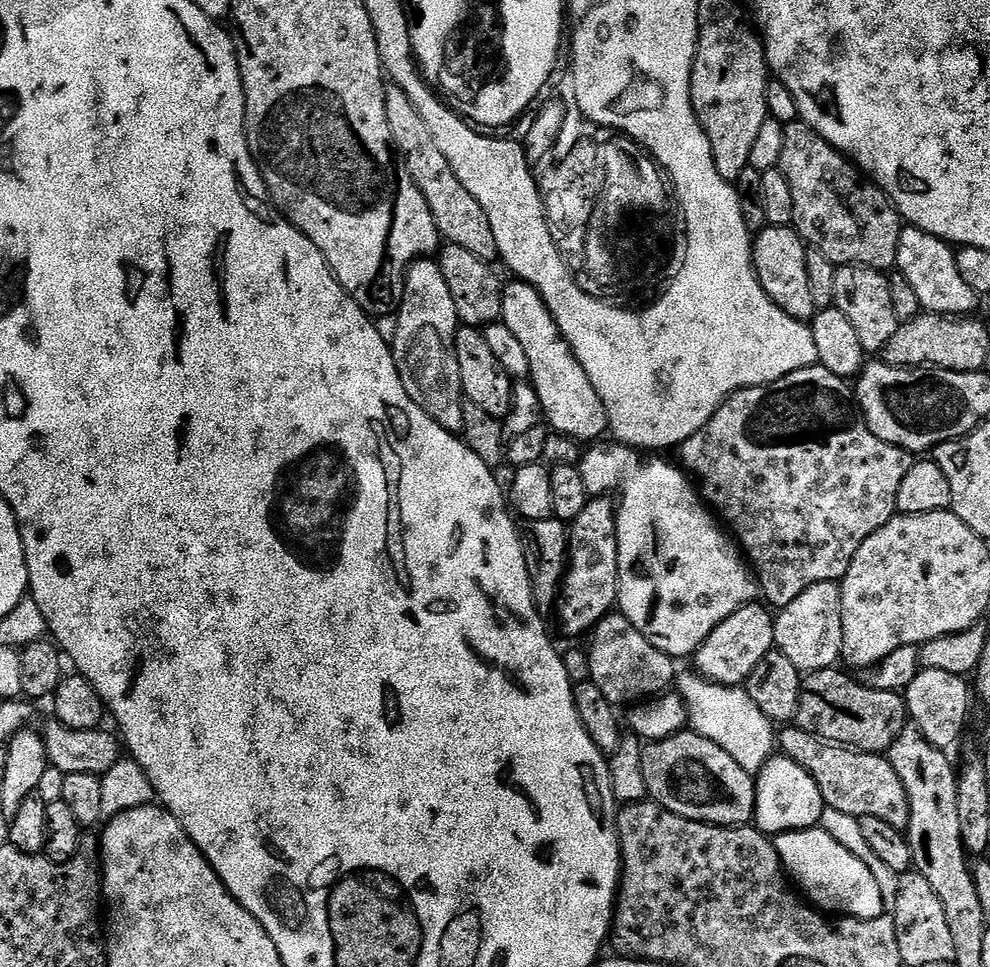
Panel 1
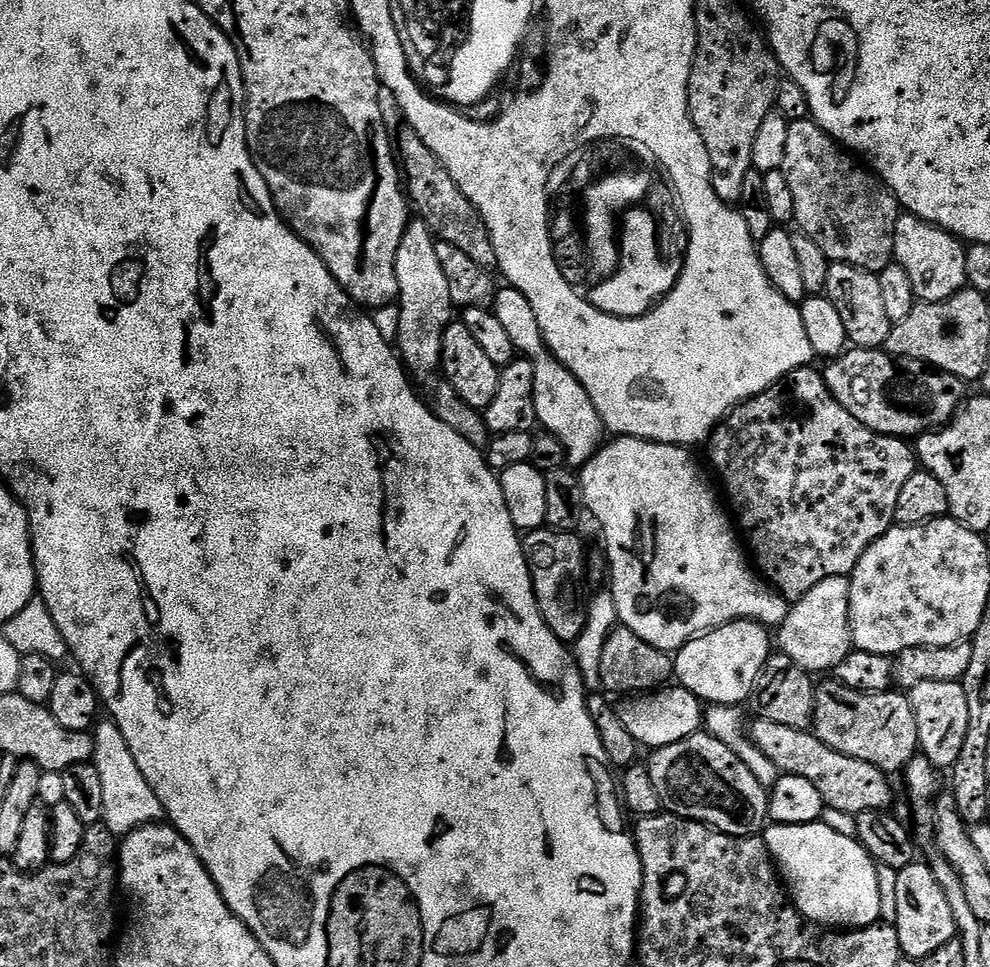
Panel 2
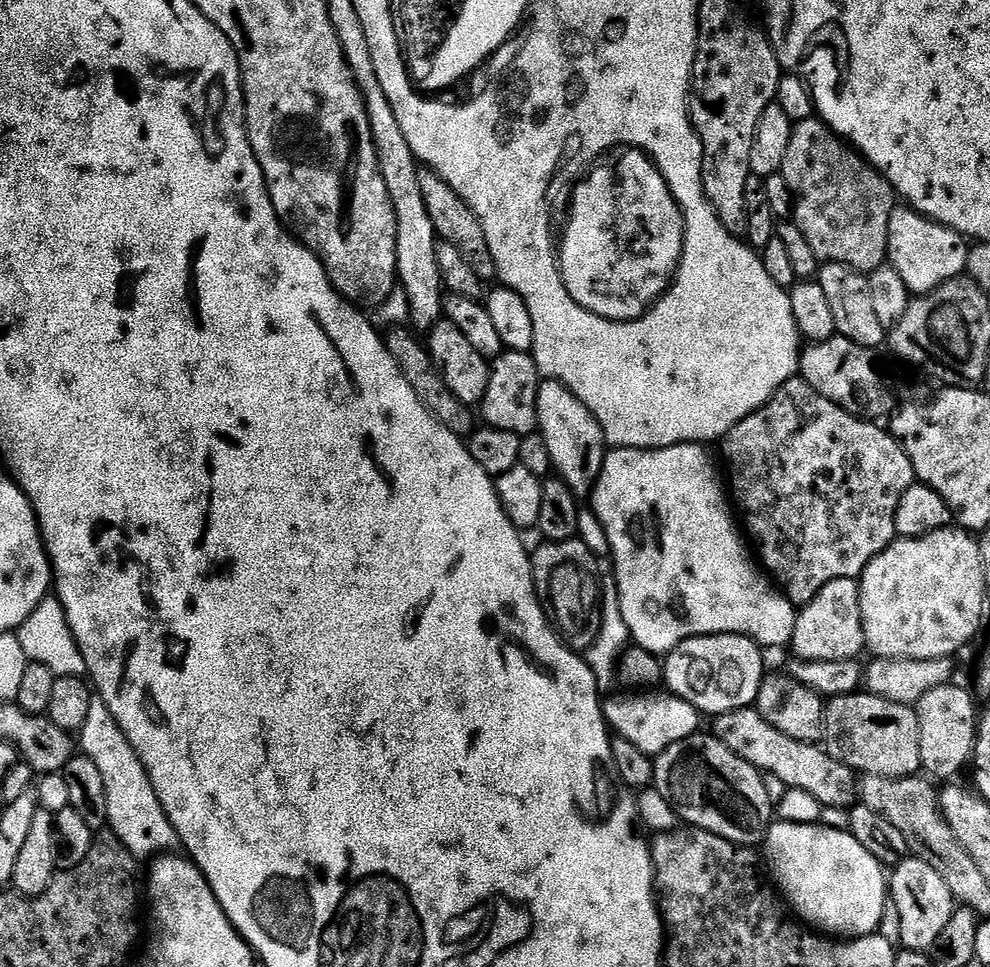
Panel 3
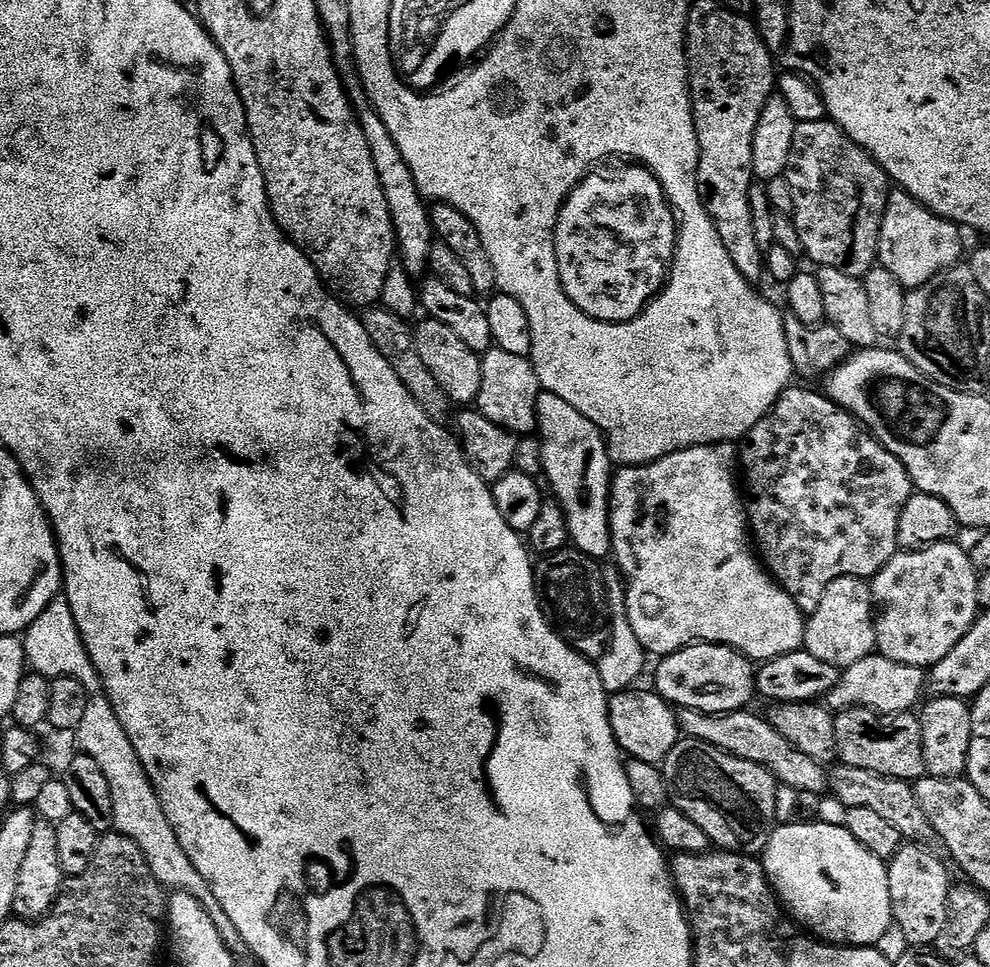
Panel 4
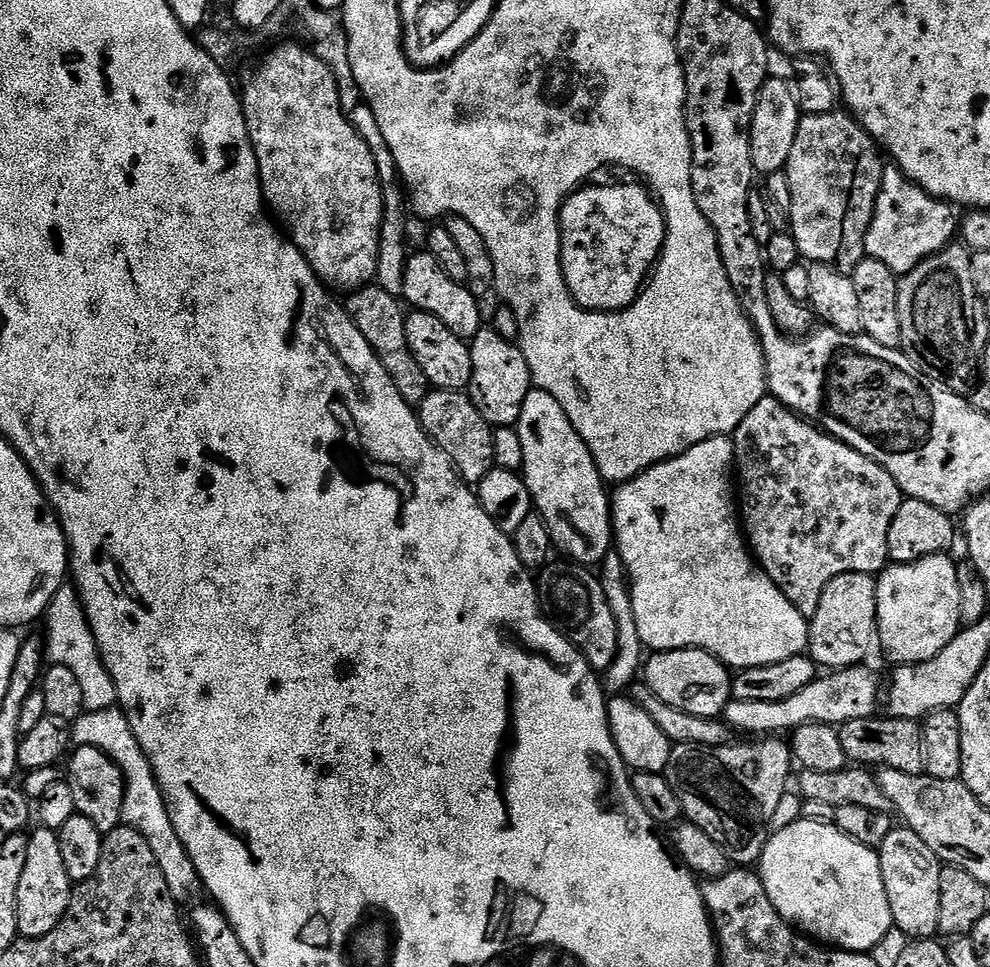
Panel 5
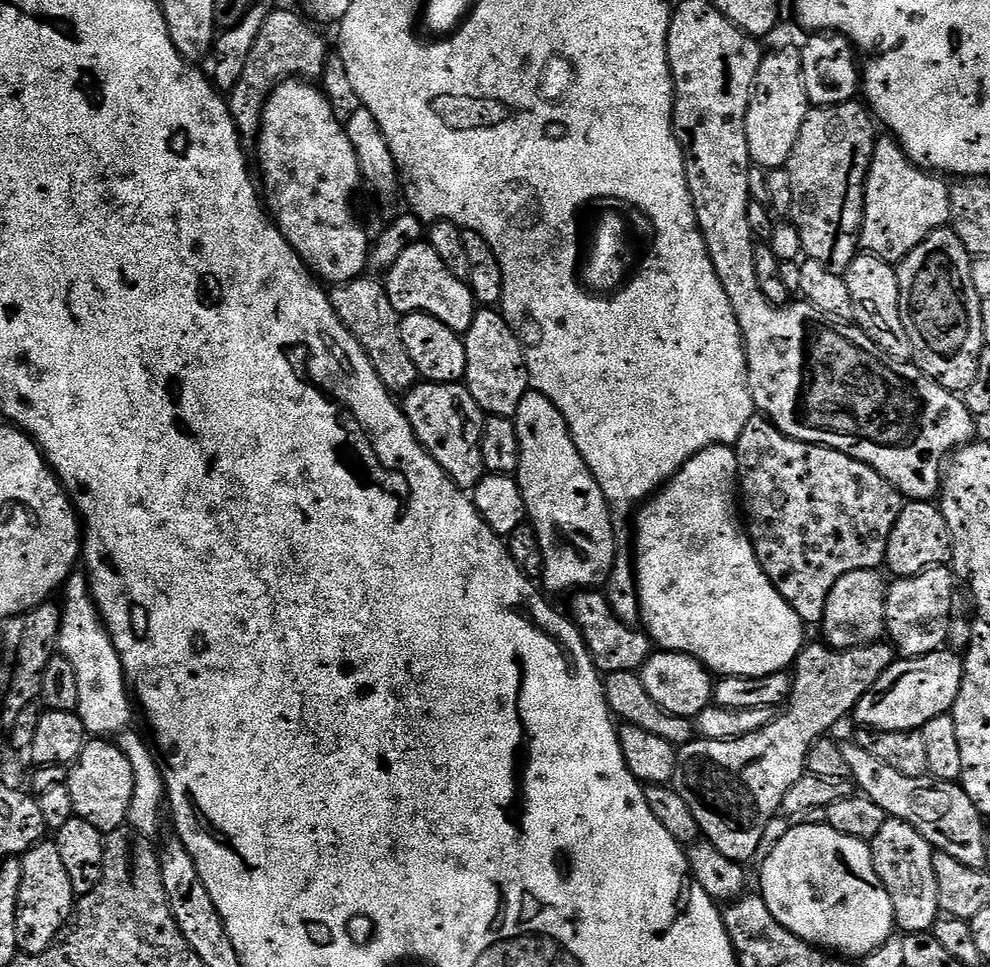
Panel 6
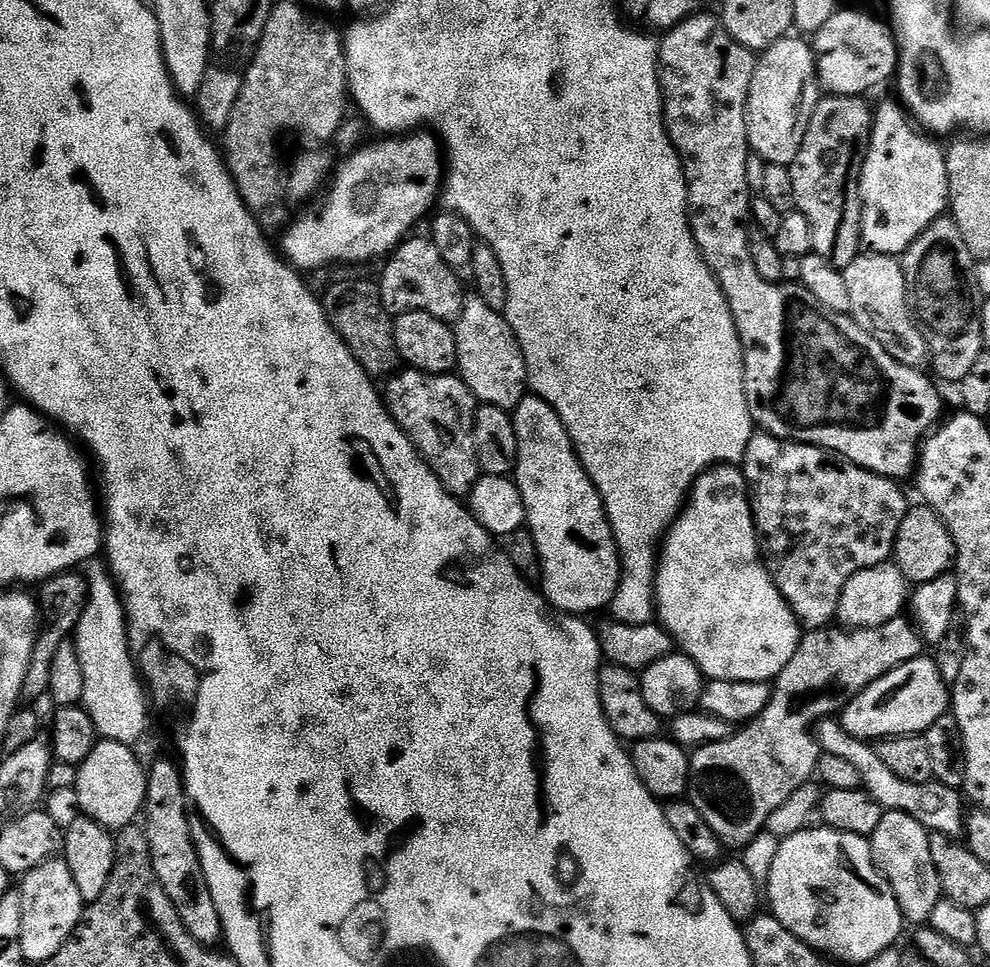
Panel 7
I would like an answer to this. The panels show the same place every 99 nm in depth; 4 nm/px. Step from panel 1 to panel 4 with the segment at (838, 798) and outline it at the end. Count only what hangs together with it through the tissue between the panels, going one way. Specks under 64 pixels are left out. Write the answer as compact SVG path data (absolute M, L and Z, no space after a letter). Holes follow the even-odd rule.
M681 708L675 713L679 731L689 740L704 740L710 746L722 750L731 756L742 758L746 762L754 762L762 766L776 781L793 787L800 794L806 792L823 793L828 787L828 772L825 765L820 764L810 754L802 754L763 715L755 716L752 710L738 712L700 712Z

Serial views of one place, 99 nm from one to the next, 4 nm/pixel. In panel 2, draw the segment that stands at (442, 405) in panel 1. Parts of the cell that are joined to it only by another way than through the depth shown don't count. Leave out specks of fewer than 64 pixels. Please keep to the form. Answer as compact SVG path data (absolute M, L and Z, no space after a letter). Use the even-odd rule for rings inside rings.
M419 218L413 219L398 246L396 259L401 318L395 343L398 345L398 355L405 369L417 381L424 380L435 372L437 375L441 371L442 334L446 334L446 326L454 319L450 285L446 283L446 274L438 262L437 243L426 222Z

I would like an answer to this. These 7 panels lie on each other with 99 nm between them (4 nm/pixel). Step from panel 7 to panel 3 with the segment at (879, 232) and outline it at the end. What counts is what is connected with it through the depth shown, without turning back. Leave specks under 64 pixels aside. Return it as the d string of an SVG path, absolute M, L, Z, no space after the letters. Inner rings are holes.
M897 206L890 214L887 263L898 270L902 282L906 282L913 294L932 292L948 280L963 277L968 267L969 247L969 241L959 232L936 223L913 208Z

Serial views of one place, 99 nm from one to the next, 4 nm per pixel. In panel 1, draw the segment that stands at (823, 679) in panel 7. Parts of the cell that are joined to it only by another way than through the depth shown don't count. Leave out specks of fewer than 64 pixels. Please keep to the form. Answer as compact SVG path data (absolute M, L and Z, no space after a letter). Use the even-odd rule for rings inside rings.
M683 730L664 740L653 740L643 745L642 775L646 778L648 796L666 810L682 818L707 824L721 824L724 828L743 828L756 819L756 781L753 773L742 770L722 746L702 738L691 730Z

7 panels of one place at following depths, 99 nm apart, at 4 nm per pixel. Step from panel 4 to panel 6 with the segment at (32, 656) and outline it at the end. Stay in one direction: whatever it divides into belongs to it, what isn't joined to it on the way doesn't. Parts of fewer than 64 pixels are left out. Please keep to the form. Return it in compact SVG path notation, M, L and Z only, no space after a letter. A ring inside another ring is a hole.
M77 570L68 577L67 584L62 589L62 630L60 631L60 643L58 645L59 655L66 658L66 662L70 662L70 666L74 666L74 674L78 677L78 706L76 707L76 713L82 718L82 726L86 726L89 737L92 738L112 738L117 734L125 731L129 727L128 724L132 720L132 704L134 708L134 700L130 695L130 685L124 675L124 667L120 661L120 651L114 646L114 642L110 638L108 629L104 626L104 620L100 616L100 610L96 606L96 600L92 596L92 585L88 583L88 577L83 571Z

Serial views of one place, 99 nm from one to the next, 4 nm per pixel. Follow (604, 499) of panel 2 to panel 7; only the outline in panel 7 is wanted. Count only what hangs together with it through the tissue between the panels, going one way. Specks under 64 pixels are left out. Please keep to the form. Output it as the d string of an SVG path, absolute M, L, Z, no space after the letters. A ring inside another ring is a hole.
M717 464L696 480L679 516L662 541L656 566L656 611L675 647L700 667L708 680L772 682L794 658L802 629L800 621L774 586L760 558L748 484L739 467Z

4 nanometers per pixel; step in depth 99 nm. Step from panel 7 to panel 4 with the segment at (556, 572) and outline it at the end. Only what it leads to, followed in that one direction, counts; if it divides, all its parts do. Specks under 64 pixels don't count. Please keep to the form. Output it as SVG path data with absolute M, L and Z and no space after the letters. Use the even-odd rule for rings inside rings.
M541 391L538 402L536 403L536 428L538 429L538 433L540 432L538 436L542 441L540 445L542 476L543 479L548 479L548 484L552 487L553 492L551 492L551 495L554 497L556 503L560 505L560 509L564 512L566 526L568 527L568 539L571 547L577 548L579 552L585 552L587 556L592 557L592 559L597 562L603 561L603 556L605 555L607 557L612 551L612 528L608 524L608 517L610 515L610 477L614 472L614 465L608 458L607 445L605 444L603 437L588 419L582 414L578 414L578 410L574 410L574 406L570 406L570 402L562 402L562 398L558 398L554 394L545 391Z

